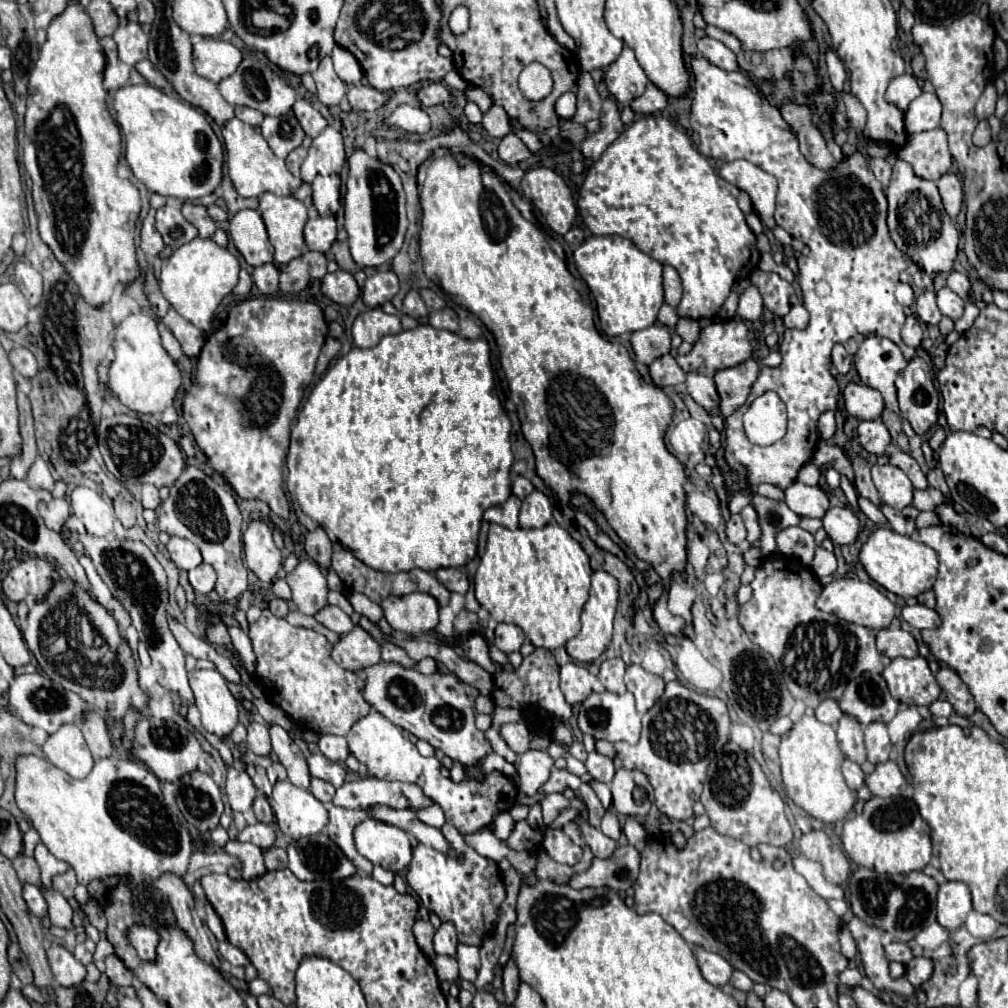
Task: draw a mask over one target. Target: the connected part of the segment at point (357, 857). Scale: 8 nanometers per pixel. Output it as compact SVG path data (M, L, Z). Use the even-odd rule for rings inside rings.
M333 806L333 808L329 810L327 834L329 834L329 838L343 850L343 854L355 864L355 868L357 868L359 872L371 874L373 864L357 852L355 842L353 842L353 830L355 830L355 826L357 826L359 822L363 822L365 818L367 818L367 812L365 812L365 810L347 810L347 808Z

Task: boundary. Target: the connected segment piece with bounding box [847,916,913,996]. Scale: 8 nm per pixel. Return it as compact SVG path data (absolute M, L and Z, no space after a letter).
M853 916L847 926L857 942L857 950L861 954L861 960L865 966L865 976L875 984L875 988L887 990L887 992L897 992L903 996L913 994L913 986L909 984L909 980L905 976L901 976L899 980L889 976L889 960L887 960L887 956L883 952L883 944L881 944L883 930L879 930L877 926L865 924L857 916Z

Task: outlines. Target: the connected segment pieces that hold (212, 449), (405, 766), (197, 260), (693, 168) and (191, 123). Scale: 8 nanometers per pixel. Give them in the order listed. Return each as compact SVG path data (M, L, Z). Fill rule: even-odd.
M270 297L243 300L229 310L227 324L205 342L197 362L197 376L183 400L183 416L195 442L209 458L209 466L227 478L239 498L259 498L283 518L289 516L289 502L283 492L283 462L289 448L289 426L297 414L303 390L313 378L325 336L327 322L315 302Z
M371 710L367 716L359 718L347 734L351 754L367 766L369 774L379 780L399 780L399 782L413 782L419 784L421 790L435 800L449 824L453 824L461 834L477 832L487 828L499 810L509 810L515 804L517 788L511 778L503 776L501 772L493 772L483 780L463 780L459 784L451 782L449 778L441 776L441 762L437 758L425 758L417 752L415 744L403 738L401 728L391 724L383 714ZM503 802L503 804L501 804Z
M195 238L179 246L169 258L161 264L161 292L169 304L197 328L207 332L211 328L211 318L223 296L231 294L239 276L239 260L227 250L217 246L211 238Z
M661 114L639 118L623 130L599 160L585 160L585 164L587 176L577 200L583 222L595 236L617 234L631 240L659 264L673 266L683 284L683 298L677 306L679 316L695 320L711 318L727 300L733 282L747 278L759 264L755 234L737 206L739 188L717 176L707 158L697 152L689 136L679 132Z
M151 84L119 88L113 108L125 136L125 158L133 174L151 192L195 200L221 184L223 148L199 108L167 96Z

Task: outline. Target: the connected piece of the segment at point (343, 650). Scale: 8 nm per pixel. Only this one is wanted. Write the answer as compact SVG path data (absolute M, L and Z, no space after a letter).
M355 626L333 646L333 660L345 670L359 672L363 668L379 664L381 648L361 626Z

